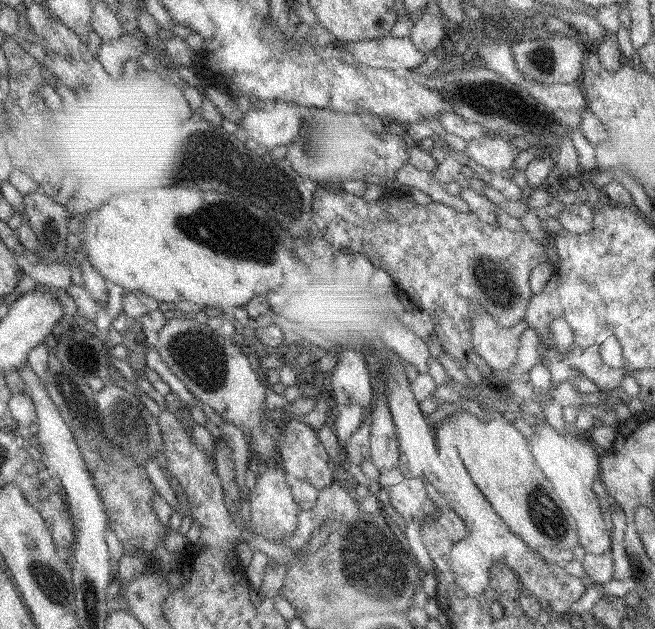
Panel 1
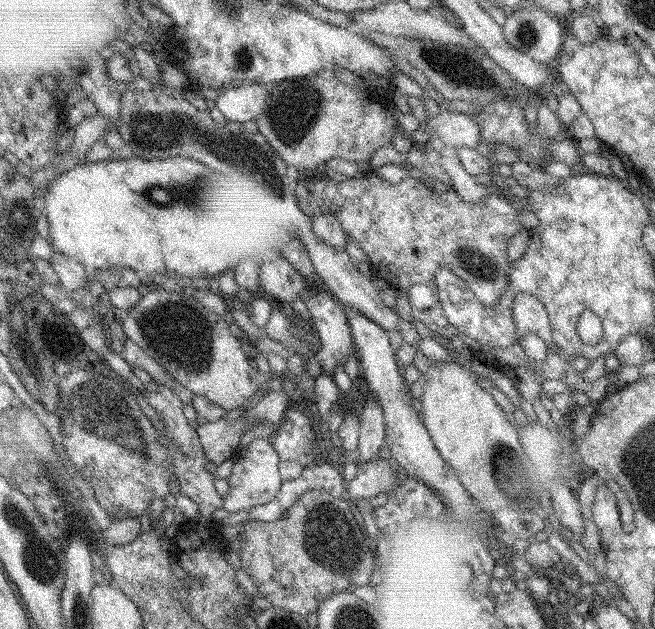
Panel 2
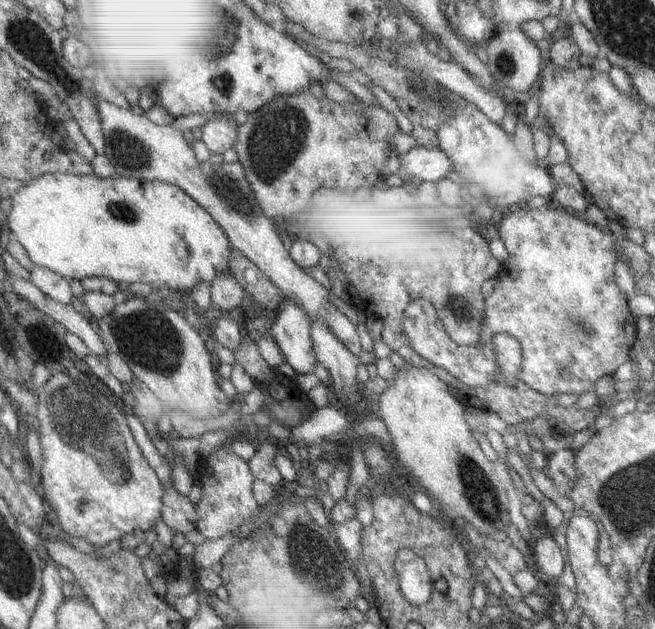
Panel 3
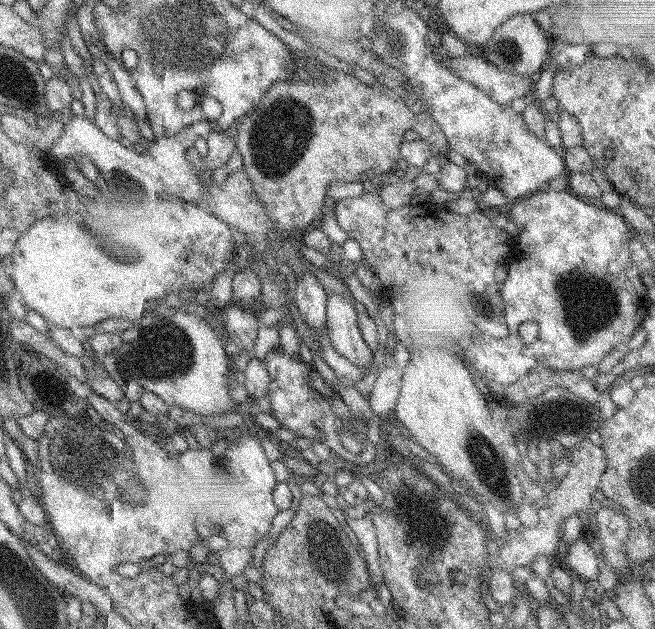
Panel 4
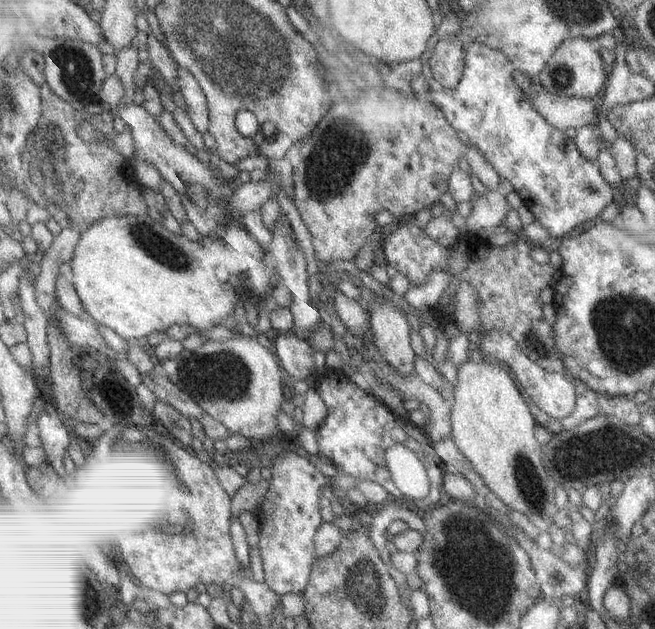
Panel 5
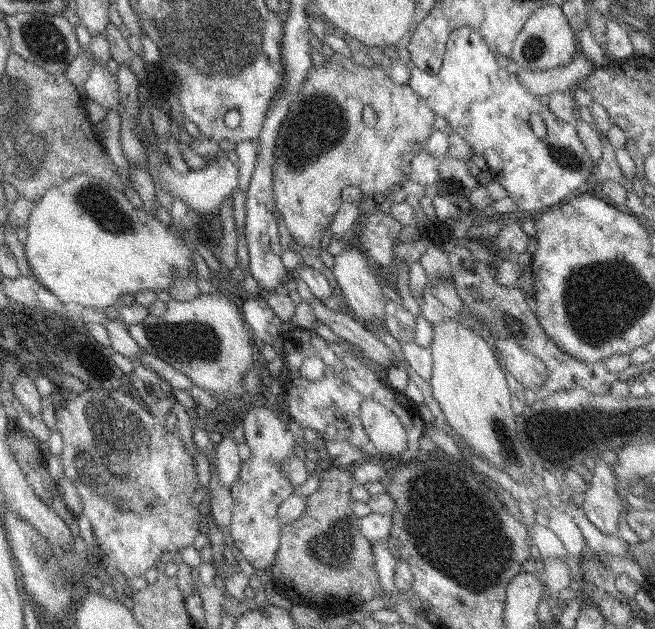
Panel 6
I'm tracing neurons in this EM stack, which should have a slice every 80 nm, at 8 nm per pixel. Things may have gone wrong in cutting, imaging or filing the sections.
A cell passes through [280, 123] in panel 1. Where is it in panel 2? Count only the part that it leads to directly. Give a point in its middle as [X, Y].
[238, 104]

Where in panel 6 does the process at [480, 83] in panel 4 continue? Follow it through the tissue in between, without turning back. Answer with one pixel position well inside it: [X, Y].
[541, 84]

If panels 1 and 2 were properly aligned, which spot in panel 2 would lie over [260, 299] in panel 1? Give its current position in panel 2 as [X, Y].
[242, 273]

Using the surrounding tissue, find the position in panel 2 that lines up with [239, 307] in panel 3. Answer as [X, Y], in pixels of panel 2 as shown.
[268, 278]

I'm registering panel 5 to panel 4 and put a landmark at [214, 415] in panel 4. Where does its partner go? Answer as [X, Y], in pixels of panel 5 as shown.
[268, 447]

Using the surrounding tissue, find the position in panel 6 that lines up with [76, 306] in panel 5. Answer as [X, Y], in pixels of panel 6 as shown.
[38, 277]

